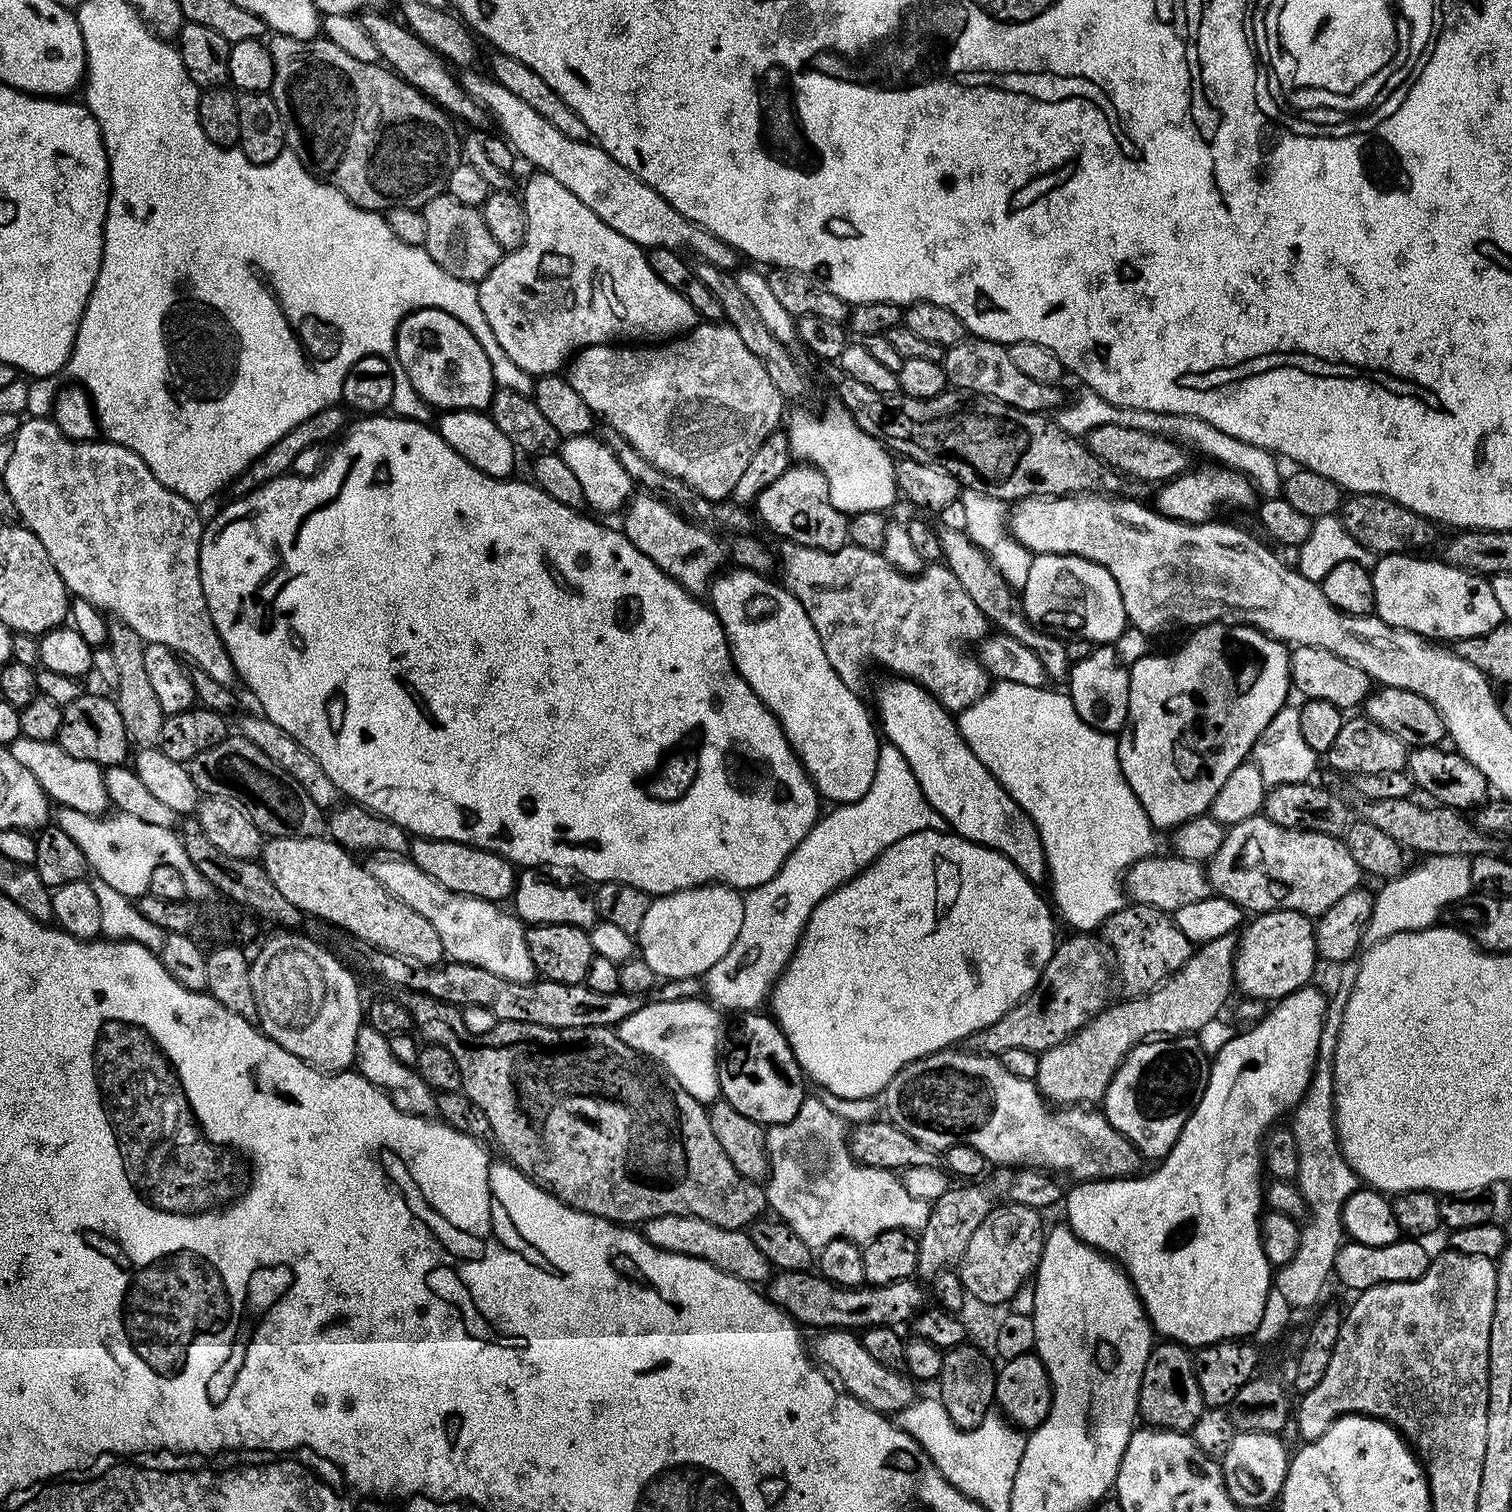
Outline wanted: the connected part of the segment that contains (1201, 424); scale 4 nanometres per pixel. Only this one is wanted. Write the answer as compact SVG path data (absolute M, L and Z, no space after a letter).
M1087 386L1081 387L1079 390L1081 392L1073 398L1072 404L1065 403L1054 416L1056 425L1069 432L1071 436L1084 438L1098 426L1109 424L1110 426L1126 426L1127 428L1146 430L1155 436L1164 436L1167 440L1177 442L1189 440L1198 451L1212 459L1209 461L1215 462L1223 468L1229 468L1231 472L1240 472L1246 476L1263 499L1273 500L1274 497L1283 493L1285 473L1280 472L1281 461L1262 446L1242 442L1242 438L1234 438L1234 434L1226 434L1222 430L1218 430L1218 426L1210 426L1210 422L1197 416L1119 408L1106 402L1097 392L1093 392Z

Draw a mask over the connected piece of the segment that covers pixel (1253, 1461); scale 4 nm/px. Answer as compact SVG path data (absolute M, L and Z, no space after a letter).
M1237 1431L1222 1457L1224 1484L1237 1504L1246 1506L1249 1510L1256 1510L1266 1507L1267 1504L1277 1503L1282 1486L1286 1482L1290 1459L1290 1448L1288 1452L1283 1442L1285 1443L1275 1432Z

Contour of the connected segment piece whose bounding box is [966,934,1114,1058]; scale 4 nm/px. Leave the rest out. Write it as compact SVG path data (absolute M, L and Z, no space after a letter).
M1068 934L1068 936L1057 943L1055 950L1052 952L1052 957L1050 962L1046 962L1046 966L1042 970L1040 975L1040 981L1037 982L1035 986L1032 987L1032 991L1024 997L1023 1000L1019 1000L1016 1005L1014 1005L1010 1010L1006 1010L1006 1014L1002 1014L1002 1018L998 1018L998 1022L994 1022L990 1026L986 1026L982 1030L978 1030L974 1034L970 1034L966 1041L967 1051L978 1055L978 1056L994 1056L999 1058L1003 1052L1006 1050L1030 1050L1034 1053L1045 1052L1050 1050L1054 1046L1058 1046L1062 1042L1066 1042L1066 1038L1070 1038L1073 1034L1079 1030L1082 1026L1086 1026L1088 1021L1092 1019L1093 1016L1097 1016L1099 1012L1103 1012L1105 1008L1109 1007L1110 1001L1113 999L1112 996L1112 976L1114 980L1114 972L1110 967L1110 956L1107 951L1102 947L1101 941L1099 939L1095 940L1095 935L1092 934Z

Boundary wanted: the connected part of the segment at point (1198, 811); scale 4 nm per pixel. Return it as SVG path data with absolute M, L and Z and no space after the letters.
M1221 622L1218 624L1206 624L1202 628L1197 628L1191 633L1192 636L1177 652L1172 652L1169 656L1155 656L1149 654L1138 658L1128 670L1130 678L1130 706L1128 707L1128 722L1119 733L1116 745L1118 746L1118 762L1130 790L1142 802L1142 810L1146 810L1148 821L1153 829L1168 828L1174 830L1188 820L1194 820L1197 816L1203 816L1209 811L1218 794L1222 790L1222 782L1234 774L1234 770L1239 764L1245 763L1249 759L1250 753L1257 738L1270 726L1270 718L1278 714L1280 708L1289 703L1288 692L1292 683L1292 671L1288 669L1290 659L1290 648L1283 640L1276 640L1266 632L1260 632L1250 624L1237 624L1235 622Z

